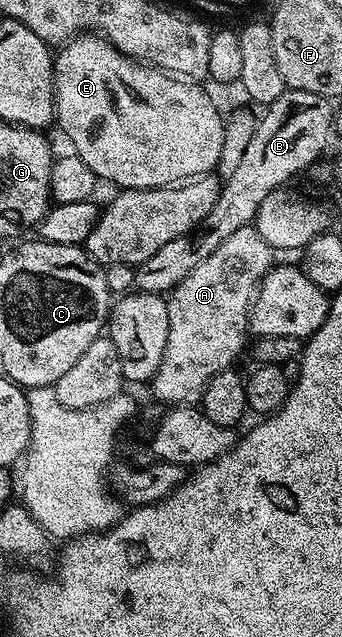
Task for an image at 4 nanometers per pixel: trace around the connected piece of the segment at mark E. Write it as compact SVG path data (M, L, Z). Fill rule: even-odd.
M84 32L71 39L70 42L60 45L54 55L55 63L55 122L63 129L65 137L71 141L70 149L89 168L93 168L96 179L112 182L115 188L125 190L155 190L158 186L173 186L180 180L194 180L200 176L207 176L218 167L221 156L221 144L223 143L224 115L219 115L215 102L202 90L202 85L191 80L184 80L178 76L172 76L164 71L156 70L142 62L122 54L112 42L94 33Z

